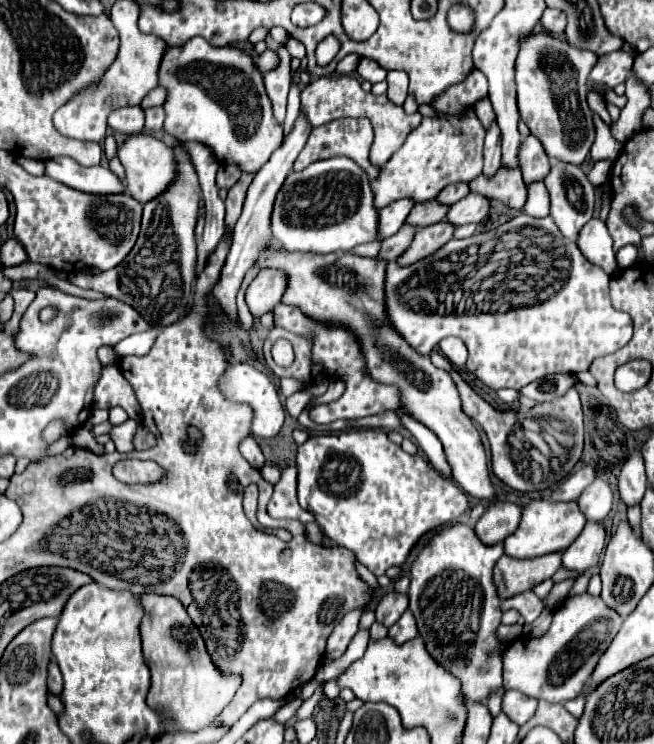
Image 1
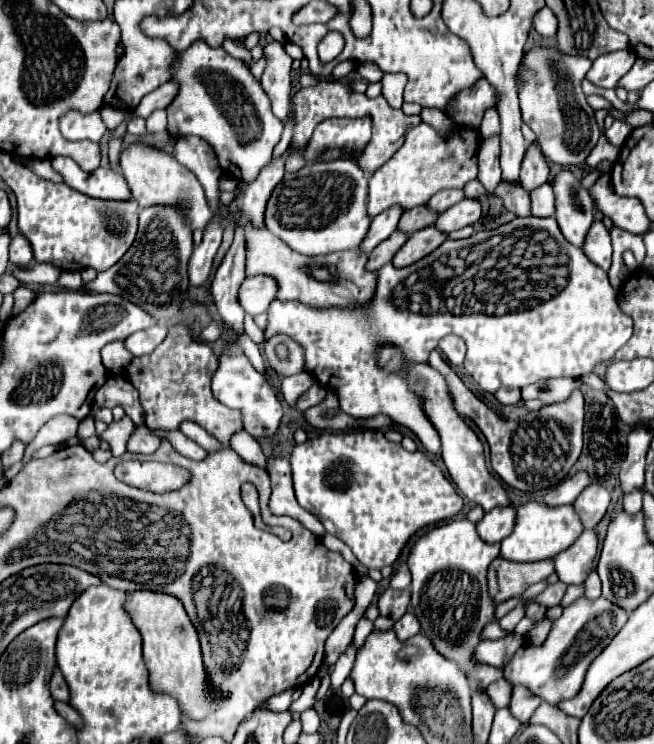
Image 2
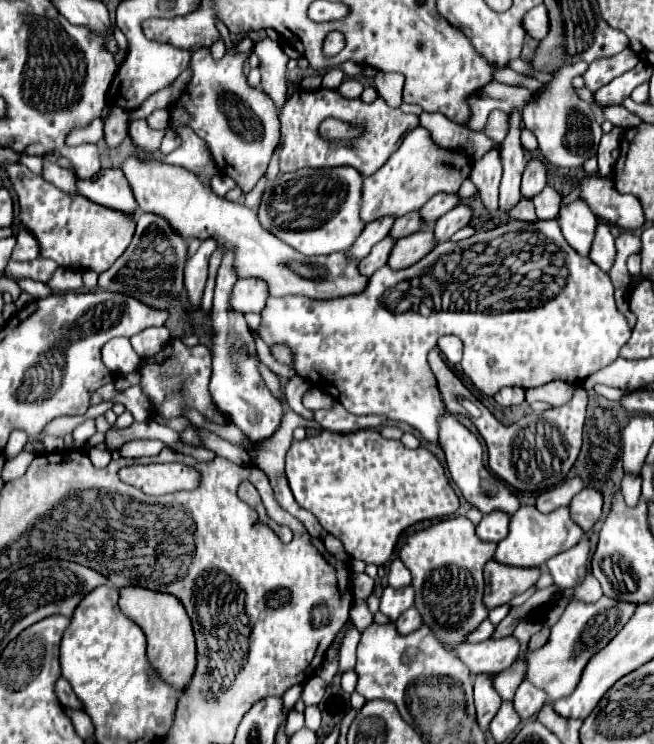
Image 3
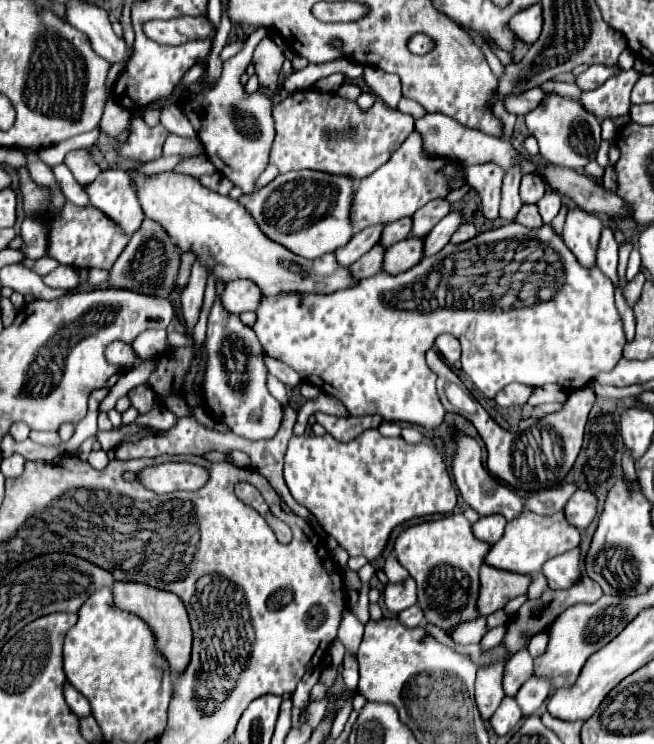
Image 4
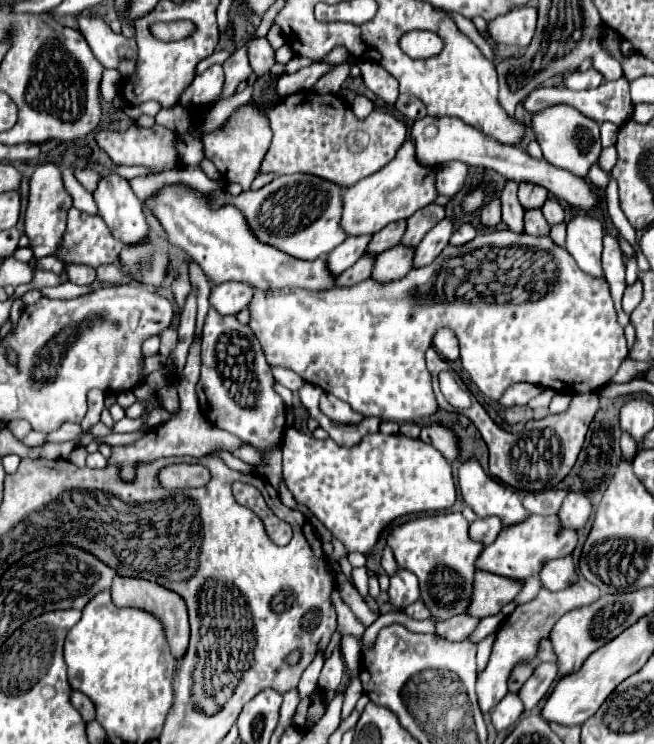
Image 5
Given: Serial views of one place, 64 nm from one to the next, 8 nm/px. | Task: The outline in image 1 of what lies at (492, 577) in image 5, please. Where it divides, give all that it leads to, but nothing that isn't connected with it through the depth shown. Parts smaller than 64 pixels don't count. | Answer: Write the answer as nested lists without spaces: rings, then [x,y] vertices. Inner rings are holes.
[[[562,552],[546,554],[542,558],[532,558],[532,560],[518,560],[518,558],[502,556],[496,566],[504,570],[502,572],[504,592],[500,596],[510,598],[552,578],[558,572],[558,568],[562,568]]]

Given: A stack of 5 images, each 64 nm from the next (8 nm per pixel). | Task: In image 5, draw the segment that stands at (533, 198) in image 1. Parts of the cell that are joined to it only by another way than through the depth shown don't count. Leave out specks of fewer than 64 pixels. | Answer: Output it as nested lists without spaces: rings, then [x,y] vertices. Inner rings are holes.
[[[548,198],[542,204],[542,214],[544,214],[548,224],[556,224],[556,222],[564,220],[564,210],[562,210],[562,206],[560,206],[560,202],[556,198]]]

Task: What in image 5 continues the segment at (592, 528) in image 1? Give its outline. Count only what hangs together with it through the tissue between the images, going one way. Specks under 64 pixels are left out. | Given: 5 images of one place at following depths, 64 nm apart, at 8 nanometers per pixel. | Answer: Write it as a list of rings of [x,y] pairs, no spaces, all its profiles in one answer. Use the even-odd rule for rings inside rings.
[[[568,554],[566,558],[556,558],[556,560],[546,562],[546,566],[540,572],[540,580],[544,588],[552,592],[570,586],[574,578],[576,578],[576,564],[574,564],[572,554]]]

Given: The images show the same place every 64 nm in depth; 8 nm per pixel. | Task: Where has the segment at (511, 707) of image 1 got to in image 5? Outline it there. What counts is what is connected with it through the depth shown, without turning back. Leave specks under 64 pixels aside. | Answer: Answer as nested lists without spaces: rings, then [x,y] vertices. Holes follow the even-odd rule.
[[[542,662],[536,666],[534,674],[526,680],[526,684],[518,692],[524,710],[532,710],[538,706],[538,702],[548,694],[554,678],[556,678],[556,664]]]

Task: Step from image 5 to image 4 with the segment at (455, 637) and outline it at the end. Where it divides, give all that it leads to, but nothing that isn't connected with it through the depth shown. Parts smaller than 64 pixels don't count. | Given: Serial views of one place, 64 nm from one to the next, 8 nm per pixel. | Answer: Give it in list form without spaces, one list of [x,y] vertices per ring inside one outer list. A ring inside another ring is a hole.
[[[480,616],[480,618],[472,620],[472,622],[466,622],[464,628],[462,628],[462,626],[460,626],[460,628],[454,628],[452,638],[454,638],[456,642],[460,642],[460,644],[474,644],[474,642],[480,642],[480,640],[484,638],[486,630],[488,630],[486,618]]]

